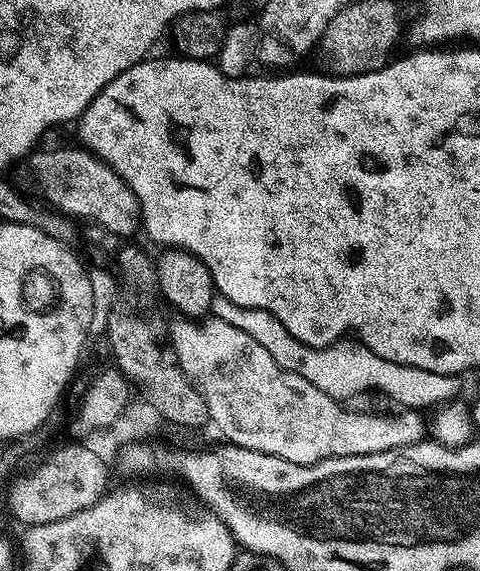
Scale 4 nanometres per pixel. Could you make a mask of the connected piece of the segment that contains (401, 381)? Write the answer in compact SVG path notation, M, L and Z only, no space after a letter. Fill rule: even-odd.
M220 296L214 297L211 314L212 317L227 320L227 324L235 324L235 328L247 332L247 336L251 336L255 344L261 344L267 349L276 364L303 376L304 380L309 380L320 391L335 399L346 400L345 398L353 398L356 394L365 394L368 390L378 390L391 401L398 402L398 407L406 411L423 412L427 406L439 408L458 397L458 379L454 375L436 374L423 368L383 360L375 356L375 352L371 352L371 348L367 348L360 340L338 340L329 346L304 346L299 340L295 340L295 336L291 336L291 332L287 332L287 328L283 328L283 324L279 324L279 320L275 320L275 316L271 316L271 312L243 308L230 298Z

